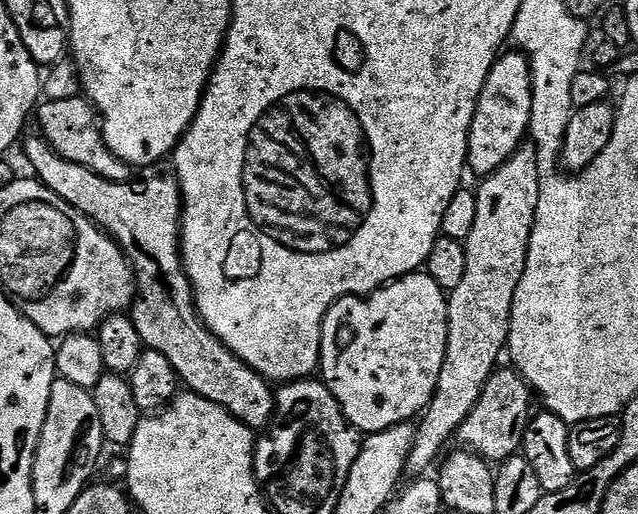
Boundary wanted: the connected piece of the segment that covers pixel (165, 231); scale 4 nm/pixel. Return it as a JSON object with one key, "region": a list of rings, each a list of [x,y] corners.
{"region":[[[41,137],[27,138],[26,159],[34,166],[33,174],[38,182],[43,183],[56,197],[68,201],[72,209],[80,209],[80,213],[88,216],[97,227],[102,228],[118,248],[126,254],[130,262],[130,270],[134,272],[136,298],[129,312],[131,321],[136,325],[136,333],[140,333],[143,348],[150,348],[166,357],[177,378],[181,380],[195,395],[204,397],[216,405],[220,405],[232,417],[236,417],[244,426],[251,429],[265,429],[270,426],[274,417],[275,392],[271,384],[256,373],[236,353],[232,353],[218,338],[206,328],[206,322],[198,316],[198,307],[194,304],[194,290],[190,279],[186,276],[186,268],[182,266],[180,254],[180,222],[182,220],[182,191],[178,188],[178,178],[171,164],[163,161],[156,169],[145,172],[143,179],[117,183],[108,181],[96,173],[92,173],[84,165],[76,165],[67,159],[61,159]]]}

